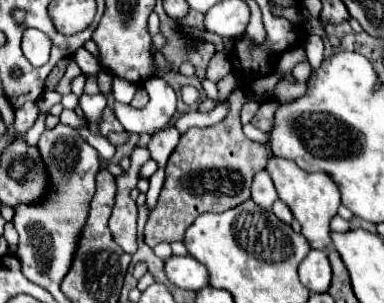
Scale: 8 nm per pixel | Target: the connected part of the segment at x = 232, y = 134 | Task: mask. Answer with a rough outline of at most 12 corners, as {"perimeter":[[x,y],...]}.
{"perimeter":[[306,53],[228,95],[218,125],[190,129],[166,165],[144,241],[182,241],[206,211],[250,199],[264,145],[240,109],[272,95]]}

